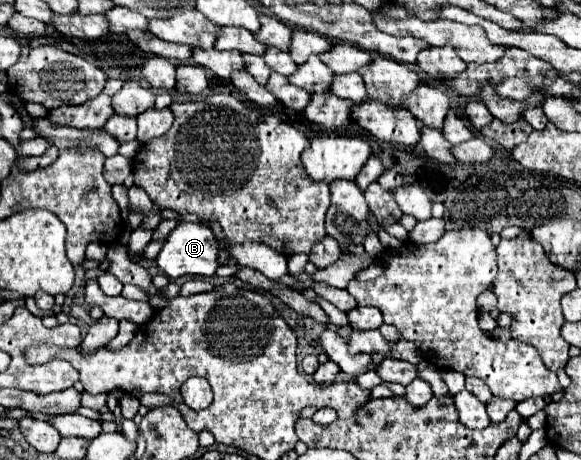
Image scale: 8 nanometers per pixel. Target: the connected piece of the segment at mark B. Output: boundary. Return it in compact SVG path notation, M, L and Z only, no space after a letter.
M179 222L179 226L169 234L167 244L159 252L157 266L173 280L179 278L179 276L185 276L185 274L213 276L215 270L219 268L219 246L217 246L217 240L215 240L213 232L203 224Z

